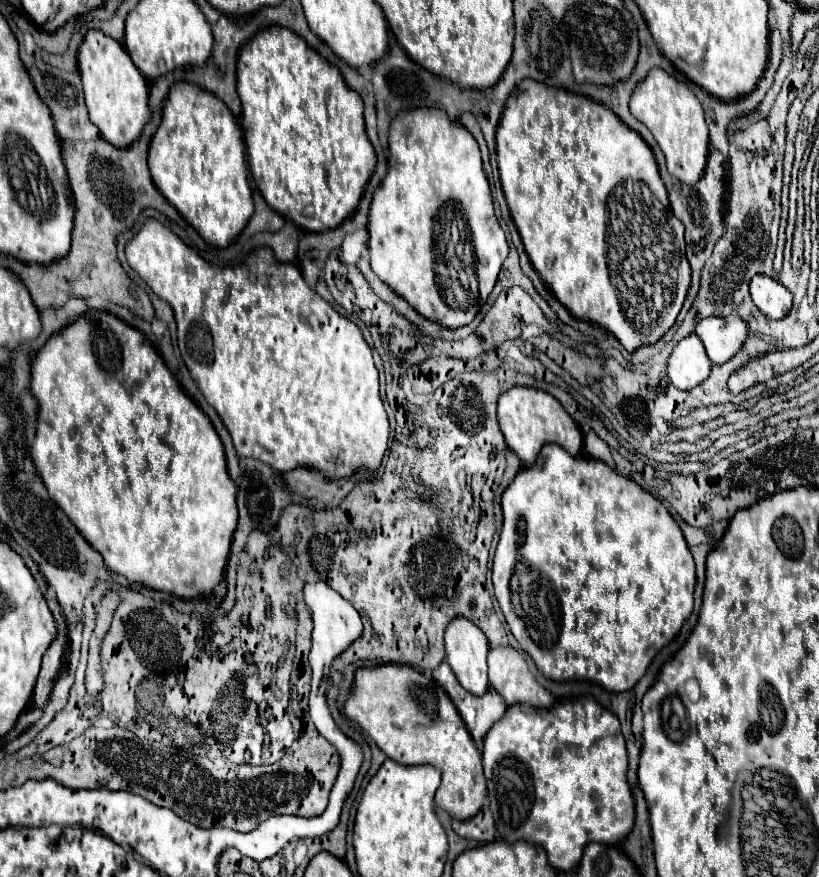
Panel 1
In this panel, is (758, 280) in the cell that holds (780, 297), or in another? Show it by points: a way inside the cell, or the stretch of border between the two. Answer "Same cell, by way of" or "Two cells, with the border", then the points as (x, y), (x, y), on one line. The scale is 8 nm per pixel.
Same cell, by way of (770, 289)

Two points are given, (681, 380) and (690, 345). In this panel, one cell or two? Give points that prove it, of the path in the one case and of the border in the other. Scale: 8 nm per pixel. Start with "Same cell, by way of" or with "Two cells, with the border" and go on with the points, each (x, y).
Same cell, by way of (690, 363)

